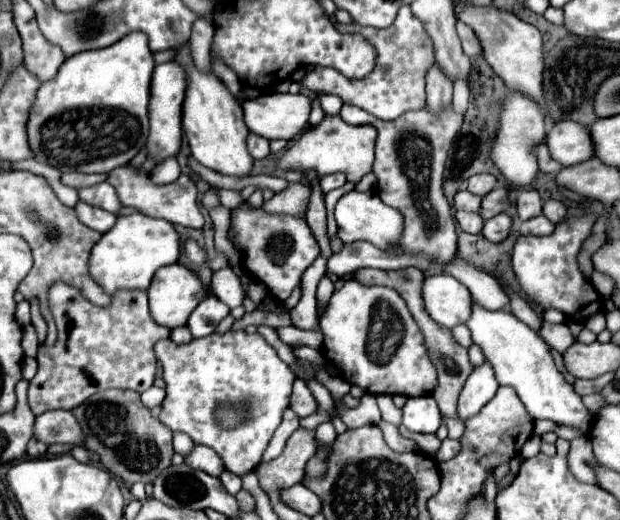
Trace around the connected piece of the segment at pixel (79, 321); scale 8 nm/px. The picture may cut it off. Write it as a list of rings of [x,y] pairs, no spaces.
[[[57,281],[51,285],[49,309],[57,323],[57,341],[47,347],[39,345],[39,371],[29,381],[29,407],[35,415],[51,409],[71,411],[91,395],[105,389],[147,391],[157,377],[155,343],[171,335],[169,327],[153,321],[149,313],[147,291],[119,289],[111,297],[111,305],[99,307],[77,291],[77,287]]]

